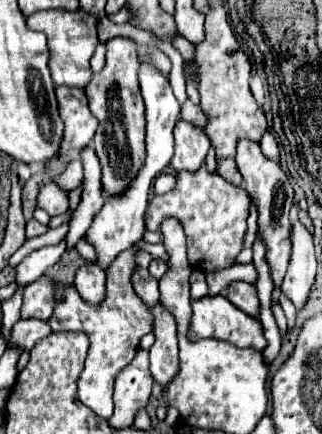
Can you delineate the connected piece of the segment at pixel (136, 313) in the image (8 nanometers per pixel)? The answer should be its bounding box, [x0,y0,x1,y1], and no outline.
[50,248,154,418]

